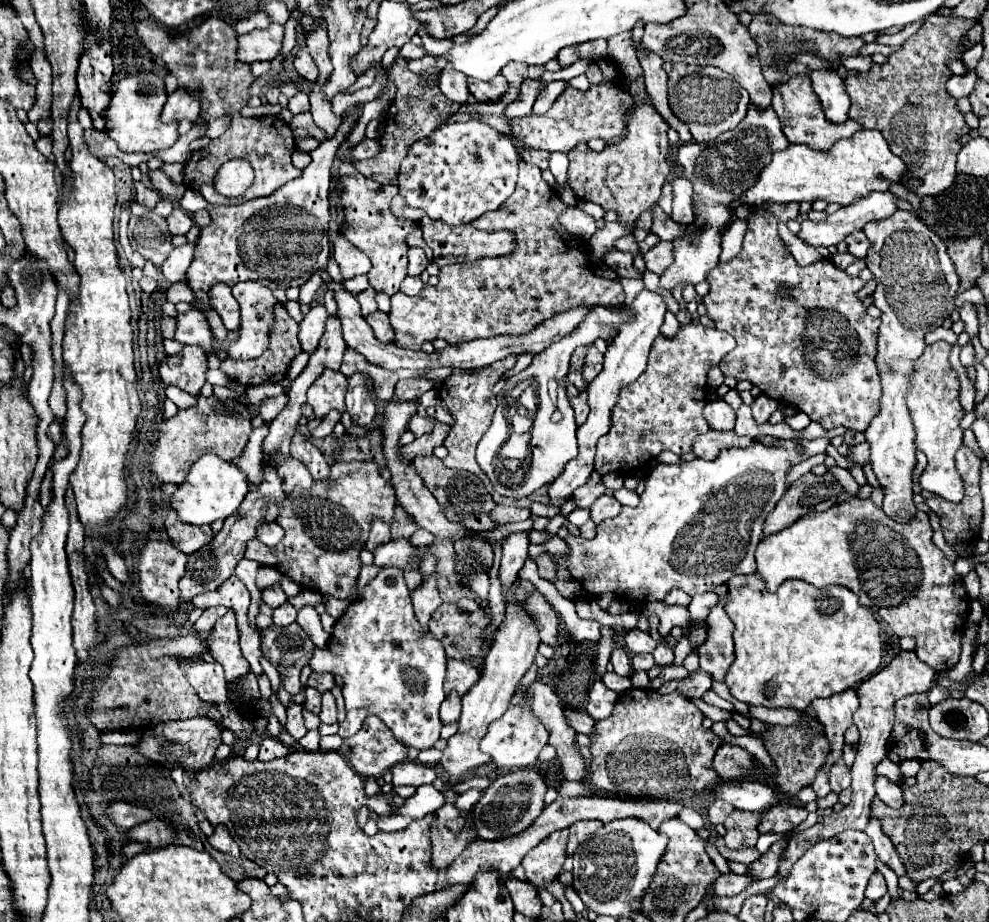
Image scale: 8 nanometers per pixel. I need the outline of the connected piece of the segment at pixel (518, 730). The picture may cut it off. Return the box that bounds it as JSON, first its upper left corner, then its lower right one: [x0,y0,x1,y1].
[480,704,548,768]

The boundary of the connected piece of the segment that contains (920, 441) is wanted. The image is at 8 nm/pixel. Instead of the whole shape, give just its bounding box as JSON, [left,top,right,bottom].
[906,342,964,502]

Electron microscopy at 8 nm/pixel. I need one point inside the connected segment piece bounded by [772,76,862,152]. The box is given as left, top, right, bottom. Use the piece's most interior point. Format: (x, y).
(798, 109)

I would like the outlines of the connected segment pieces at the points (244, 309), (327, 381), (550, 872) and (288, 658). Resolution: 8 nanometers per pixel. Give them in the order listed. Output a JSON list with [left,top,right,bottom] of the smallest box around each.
[[228,282,278,361],[308,370,346,418],[522,830,566,888],[262,622,314,696]]

